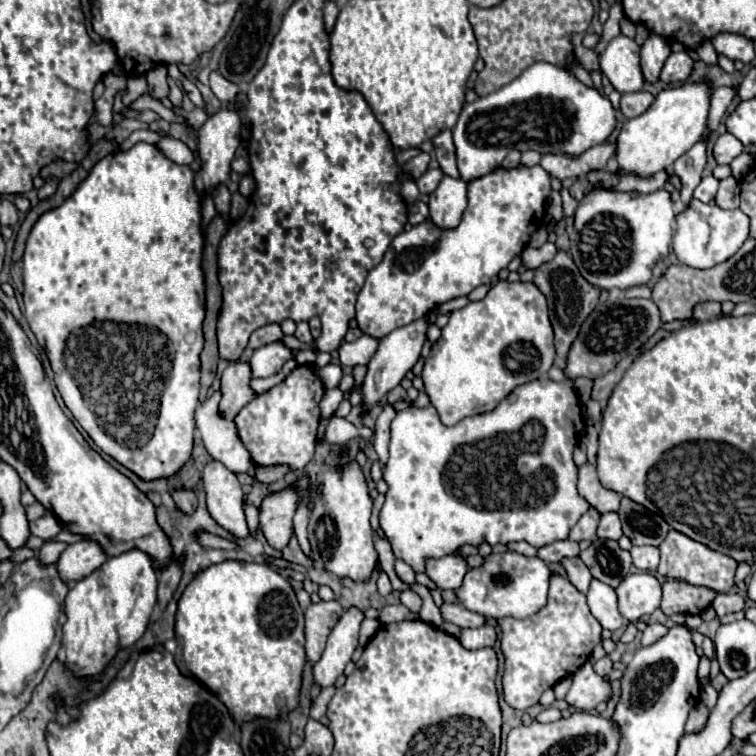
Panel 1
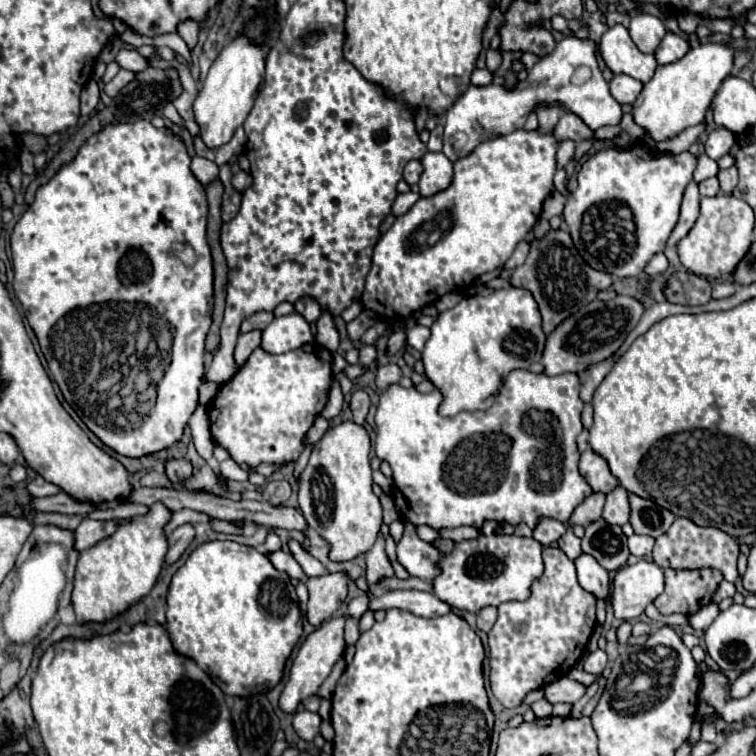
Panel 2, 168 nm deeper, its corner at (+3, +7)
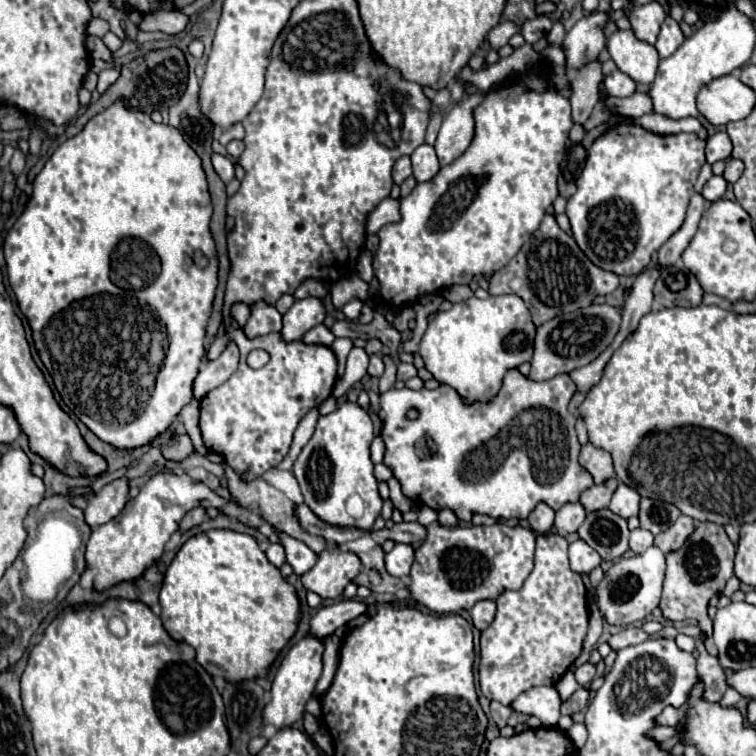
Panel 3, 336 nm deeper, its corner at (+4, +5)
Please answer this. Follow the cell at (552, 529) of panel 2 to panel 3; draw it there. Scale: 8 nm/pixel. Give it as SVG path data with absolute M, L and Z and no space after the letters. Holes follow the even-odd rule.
M538 503L532 515L528 515L528 523L534 533L548 533L554 525L554 511L546 503Z

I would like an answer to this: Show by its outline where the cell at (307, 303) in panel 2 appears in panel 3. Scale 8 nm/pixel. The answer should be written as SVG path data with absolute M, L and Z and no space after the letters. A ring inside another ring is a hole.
M304 279L304 283L300 283L300 287L294 291L296 299L304 299L304 297L326 297L328 295L328 287L318 281L318 279Z

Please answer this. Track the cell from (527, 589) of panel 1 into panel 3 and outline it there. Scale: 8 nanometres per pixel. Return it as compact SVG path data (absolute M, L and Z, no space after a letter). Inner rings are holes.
M438 521L426 527L426 539L414 551L414 563L410 569L410 585L408 591L412 599L426 609L446 615L458 613L460 609L472 609L472 605L480 599L496 599L500 593L508 589L520 589L524 579L530 575L534 567L534 543L536 535L532 529L524 529L520 525L510 527L506 523L496 523L492 527L486 525L454 525L444 527Z

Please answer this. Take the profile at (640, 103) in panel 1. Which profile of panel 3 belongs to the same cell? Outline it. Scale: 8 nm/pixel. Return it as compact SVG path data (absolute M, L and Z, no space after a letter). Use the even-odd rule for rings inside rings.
M616 69L604 77L604 89L610 97L630 97L636 91L636 83Z

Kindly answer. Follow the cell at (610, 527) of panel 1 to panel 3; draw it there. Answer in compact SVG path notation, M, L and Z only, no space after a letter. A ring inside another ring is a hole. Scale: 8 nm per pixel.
M620 483L608 507L616 515L630 519L632 515L638 515L638 503L640 503L640 495L636 491L632 491L632 487L628 487L626 483Z

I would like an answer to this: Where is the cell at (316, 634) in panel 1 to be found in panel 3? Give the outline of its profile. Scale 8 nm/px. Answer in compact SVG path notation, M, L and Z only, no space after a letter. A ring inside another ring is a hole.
M338 545L326 547L318 555L318 563L302 575L302 583L308 591L318 593L322 599L336 599L344 587L360 573L360 559L352 551L342 551Z

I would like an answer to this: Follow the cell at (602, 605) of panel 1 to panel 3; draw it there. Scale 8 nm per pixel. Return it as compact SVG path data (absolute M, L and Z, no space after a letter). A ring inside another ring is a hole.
M582 539L570 543L568 559L570 559L570 567L576 573L590 573L602 561L600 555L596 555L596 551L592 547L588 547L588 543L584 543Z

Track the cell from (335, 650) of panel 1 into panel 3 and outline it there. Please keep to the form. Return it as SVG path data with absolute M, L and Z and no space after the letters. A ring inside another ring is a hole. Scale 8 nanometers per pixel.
M304 637L284 655L284 659L274 675L274 681L272 681L270 703L264 705L264 715L262 715L264 727L274 725L276 729L286 729L302 719L304 705L312 697L314 687L322 675L322 653L324 653L324 645L320 639Z

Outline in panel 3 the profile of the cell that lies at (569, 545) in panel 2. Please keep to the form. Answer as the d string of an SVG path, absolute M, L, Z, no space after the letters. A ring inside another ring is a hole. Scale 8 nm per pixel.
M564 503L564 507L560 507L560 509L556 511L554 529L556 529L560 535L574 533L574 531L578 531L578 527L582 525L584 517L586 517L586 511L584 511L582 503Z

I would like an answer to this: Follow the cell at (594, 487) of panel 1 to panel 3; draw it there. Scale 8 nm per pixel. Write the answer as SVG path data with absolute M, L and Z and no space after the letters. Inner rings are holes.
M592 443L582 445L580 451L580 465L590 471L590 475L594 477L594 483L604 483L606 479L614 477L614 467L612 467L612 457L608 455L608 451L594 447Z

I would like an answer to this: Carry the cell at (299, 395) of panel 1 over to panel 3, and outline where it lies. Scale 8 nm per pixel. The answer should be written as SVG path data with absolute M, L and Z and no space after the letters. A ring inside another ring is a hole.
M232 327L224 335L218 335L206 357L218 357L218 347L226 347L230 341L240 349L240 367L226 383L208 391L200 401L200 431L210 453L222 455L242 481L252 481L286 457L300 419L312 407L322 405L332 393L338 363L336 355L326 345L306 345L302 341L288 343L280 333L248 339L240 327ZM252 349L268 351L270 361L260 369L248 367L246 357Z

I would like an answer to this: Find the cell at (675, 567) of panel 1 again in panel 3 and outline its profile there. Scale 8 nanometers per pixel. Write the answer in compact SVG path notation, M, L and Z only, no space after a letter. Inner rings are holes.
M680 515L676 523L668 527L668 531L662 531L654 537L654 545L660 547L664 553L676 551L678 547L682 547L682 543L690 537L692 531L694 531L694 519L688 515Z

